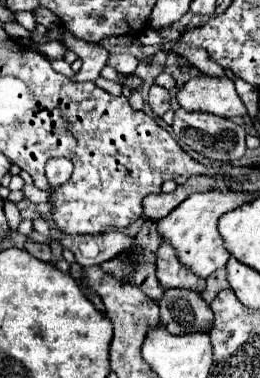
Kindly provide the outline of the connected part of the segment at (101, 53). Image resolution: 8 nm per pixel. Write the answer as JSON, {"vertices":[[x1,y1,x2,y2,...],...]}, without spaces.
{"vertices":[[52,30,48,36,44,36,44,40,64,40,66,46,70,46,82,60,82,68,78,74,74,74,74,82,88,82,88,80,96,80,100,76,100,70,106,66,108,60,108,52,106,48,98,46,98,44,86,44,84,40,74,40,74,36,70,36,68,32,62,30]]}

